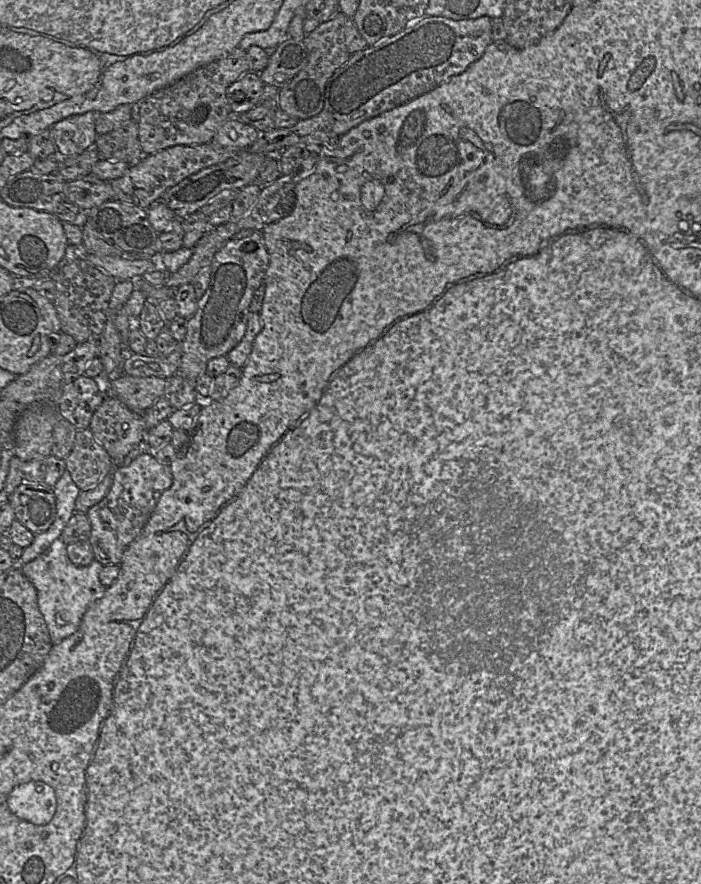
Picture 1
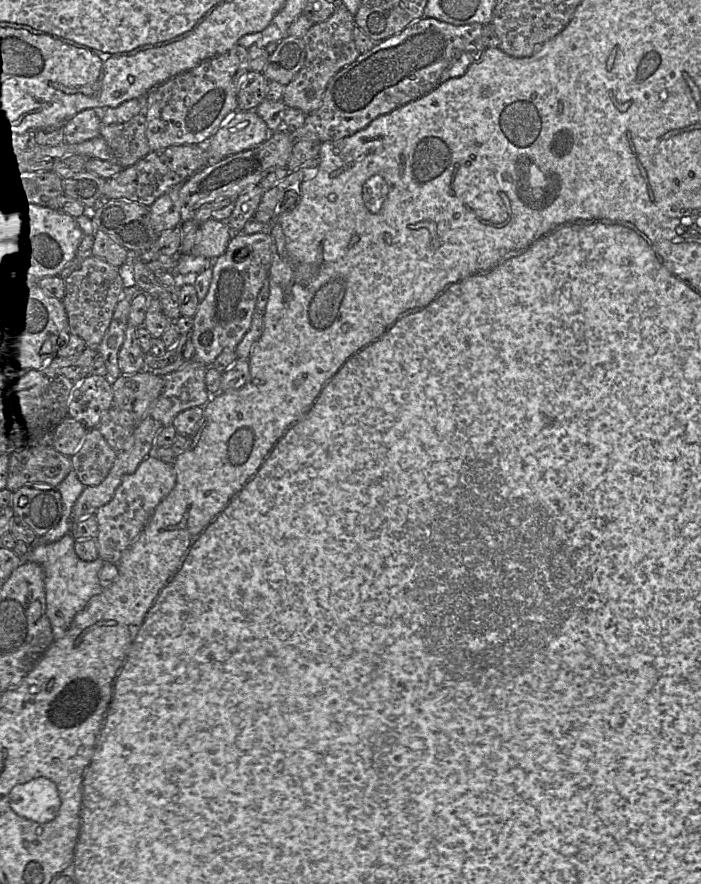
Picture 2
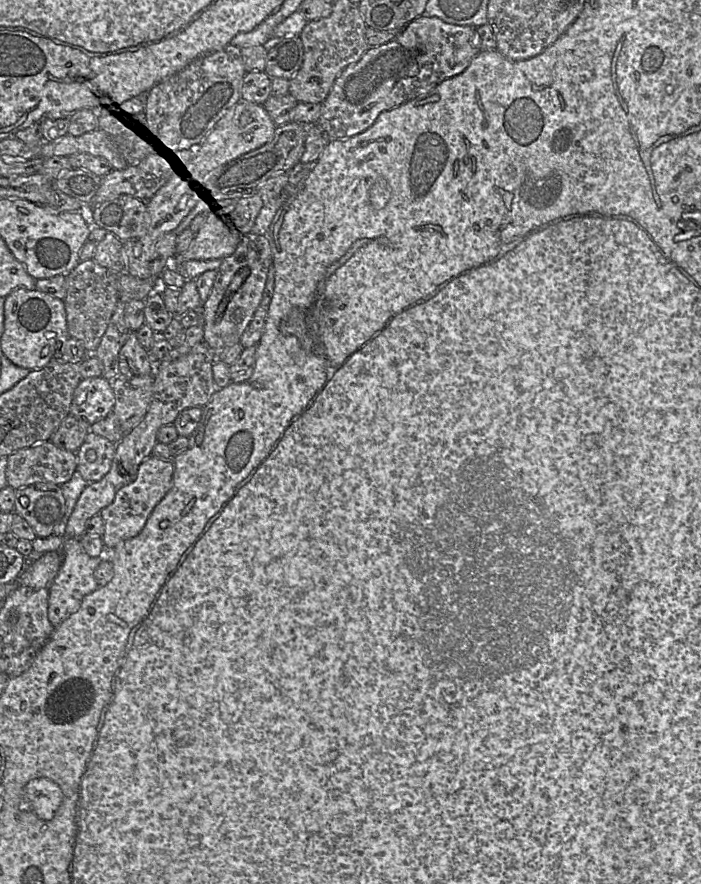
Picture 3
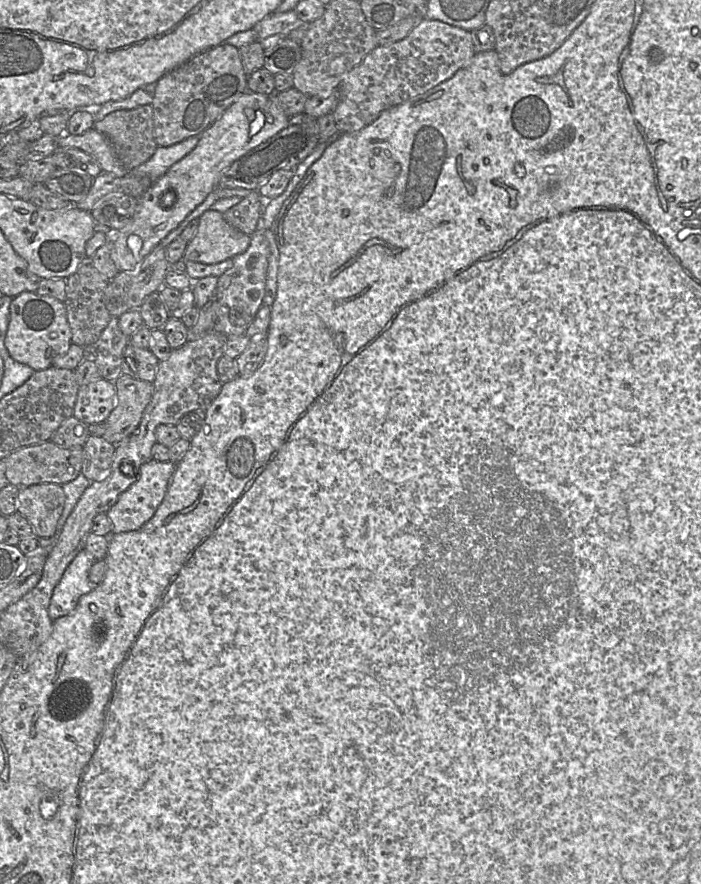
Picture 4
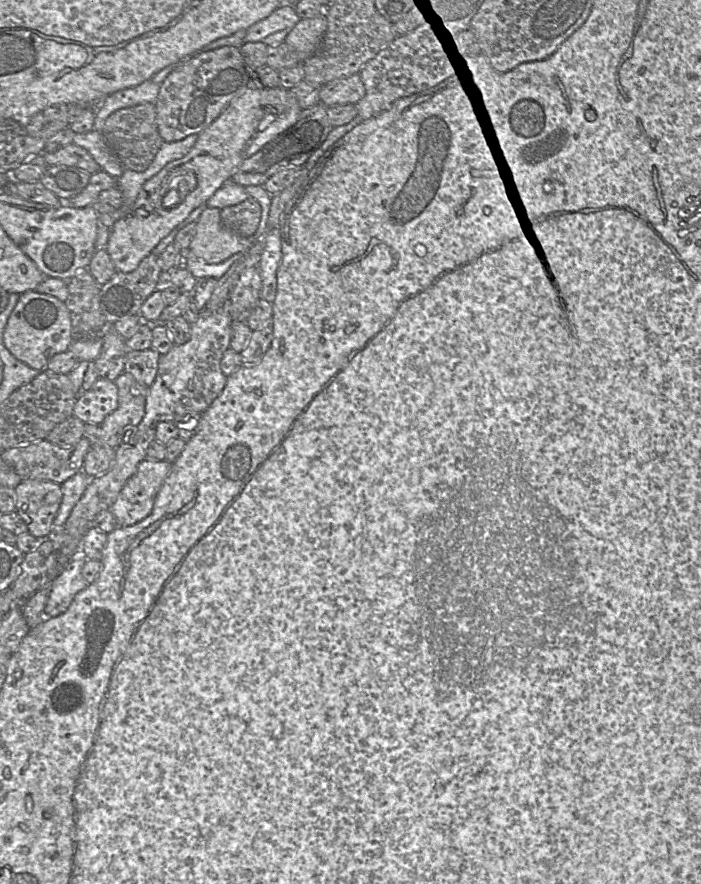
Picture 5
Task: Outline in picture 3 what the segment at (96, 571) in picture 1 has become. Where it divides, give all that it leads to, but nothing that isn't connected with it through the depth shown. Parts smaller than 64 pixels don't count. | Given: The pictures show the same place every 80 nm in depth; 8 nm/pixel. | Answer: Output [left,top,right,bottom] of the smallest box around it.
[31,535,102,628]

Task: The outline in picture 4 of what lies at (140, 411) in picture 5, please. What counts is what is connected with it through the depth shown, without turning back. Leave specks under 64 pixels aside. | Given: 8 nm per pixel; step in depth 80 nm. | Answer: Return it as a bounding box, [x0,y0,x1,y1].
[103,374,153,445]

